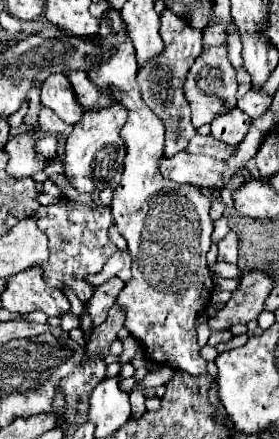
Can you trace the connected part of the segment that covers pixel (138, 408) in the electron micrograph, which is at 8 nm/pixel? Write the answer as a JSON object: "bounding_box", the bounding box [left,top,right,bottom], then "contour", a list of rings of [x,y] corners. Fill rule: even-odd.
{"bounding_box":[130,387,146,417],"contour":[[[134,387],[130,393],[130,403],[132,403],[132,413],[136,413],[136,417],[146,409],[144,401],[146,401],[146,397],[144,397],[142,387]]]}

